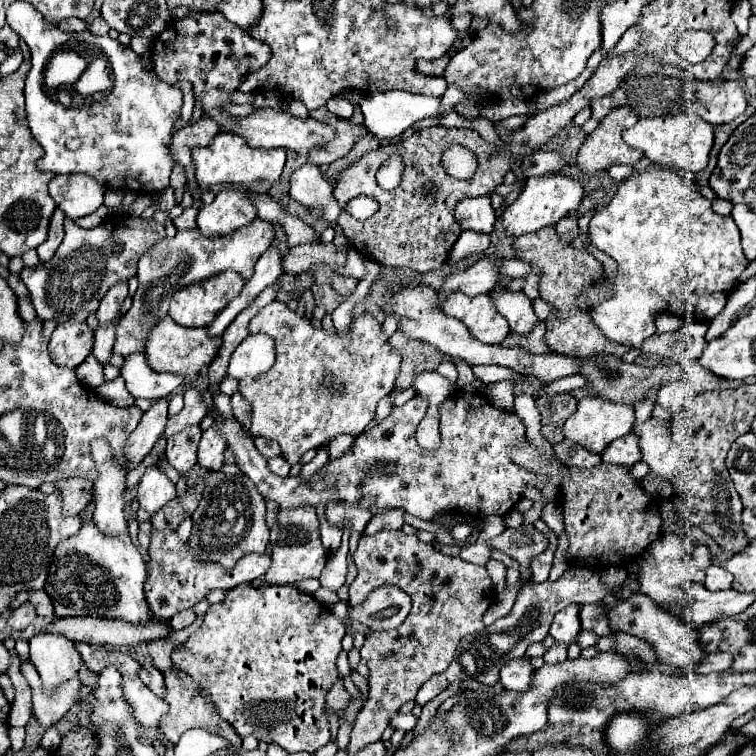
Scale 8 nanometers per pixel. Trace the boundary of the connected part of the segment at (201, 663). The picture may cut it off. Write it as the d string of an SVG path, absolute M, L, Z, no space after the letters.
M246 583L234 591L226 591L226 599L208 609L204 623L190 635L184 649L172 653L172 663L204 687L206 697L218 707L218 713L234 725L240 737L252 733L266 743L278 743L288 753L316 753L332 741L324 715L324 697L332 681L338 679L336 659L342 651L344 631L346 623L336 619L326 605L292 585L254 589Z

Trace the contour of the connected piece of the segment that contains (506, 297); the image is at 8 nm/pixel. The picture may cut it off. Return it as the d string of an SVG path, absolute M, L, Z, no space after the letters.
M502 289L498 293L492 291L490 297L494 299L498 313L506 317L506 321L510 325L510 331L514 335L524 337L534 329L538 319L536 319L536 315L532 311L532 301L522 291L512 293L512 291Z

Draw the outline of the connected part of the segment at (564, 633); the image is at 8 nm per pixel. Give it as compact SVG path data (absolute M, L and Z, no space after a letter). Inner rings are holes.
M568 605L566 609L558 611L552 627L550 627L550 635L558 641L558 643L572 643L576 641L578 633L580 633L580 619L578 619L578 605Z

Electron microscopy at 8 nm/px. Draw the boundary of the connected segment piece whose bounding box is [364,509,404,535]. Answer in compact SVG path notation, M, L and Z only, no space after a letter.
M394 509L394 511L390 511L390 513L382 513L382 515L378 515L378 517L372 517L372 519L368 521L364 533L366 533L366 535L372 535L372 533L376 533L376 531L380 531L380 529L400 529L402 523L404 523L404 521L402 521L402 511L400 511L400 509Z

